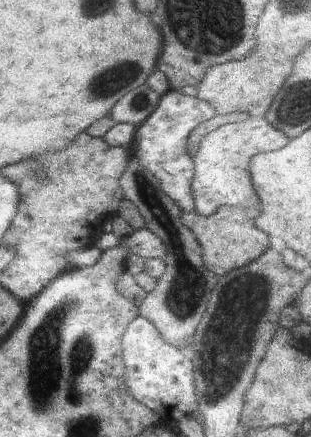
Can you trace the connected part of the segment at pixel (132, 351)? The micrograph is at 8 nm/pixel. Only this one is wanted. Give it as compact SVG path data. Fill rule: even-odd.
M141 316L135 318L123 336L123 362L125 362L125 384L129 394L151 410L183 404L185 412L197 410L197 396L193 386L193 366L175 346L167 344L157 328Z

